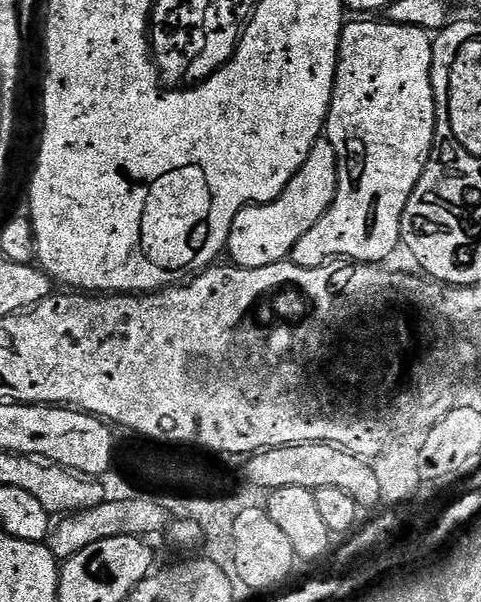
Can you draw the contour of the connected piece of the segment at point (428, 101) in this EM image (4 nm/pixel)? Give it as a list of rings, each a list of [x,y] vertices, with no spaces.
[[[379,19],[351,20],[344,24],[341,35],[339,66],[335,72],[335,94],[331,97],[331,110],[325,126],[325,140],[335,148],[335,154],[339,156],[339,186],[327,214],[308,233],[301,235],[301,239],[297,241],[297,247],[293,247],[289,258],[297,267],[305,267],[306,269],[322,269],[331,263],[327,261],[333,260],[334,257],[347,257],[343,259],[351,263],[383,263],[383,260],[395,248],[398,250],[401,245],[399,228],[403,212],[421,179],[423,170],[428,168],[429,162],[432,160],[431,148],[435,145],[435,89],[431,86],[431,64],[435,61],[435,53],[431,50],[432,34],[421,27],[399,25],[390,19],[384,19],[384,21],[375,21]]]

